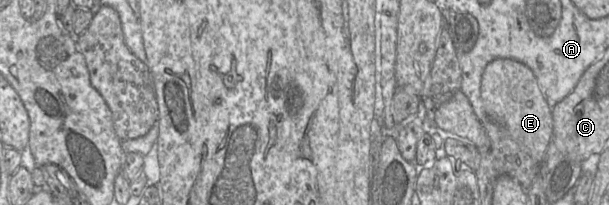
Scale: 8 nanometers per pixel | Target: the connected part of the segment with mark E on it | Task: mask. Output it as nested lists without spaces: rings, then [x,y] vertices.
[[[510,58],[493,60],[486,66],[482,75],[481,99],[488,117],[520,144],[535,162],[542,163],[549,143],[553,138],[552,107],[548,105],[531,69],[525,64]]]

